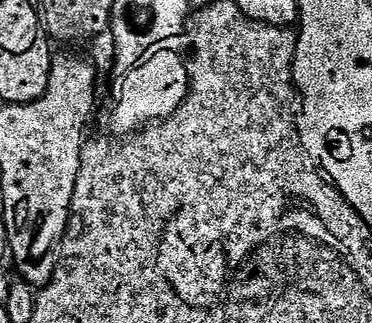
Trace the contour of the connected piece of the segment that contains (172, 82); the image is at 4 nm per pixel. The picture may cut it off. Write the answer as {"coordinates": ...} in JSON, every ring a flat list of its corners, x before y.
{"coordinates":[[154,54,124,74,119,101,111,117,111,129,117,137,127,137,146,126,168,119,189,95,191,73,181,58]]}

